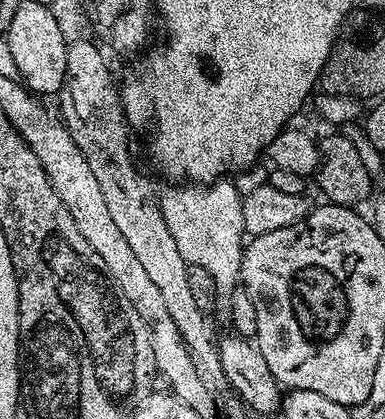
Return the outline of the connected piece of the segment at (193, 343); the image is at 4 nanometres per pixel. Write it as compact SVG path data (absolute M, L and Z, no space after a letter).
M68 41L67 74L63 78L60 100L60 119L71 134L75 146L79 146L83 158L87 158L87 166L91 166L91 171L95 173L99 191L107 202L107 211L111 213L116 228L123 233L123 238L127 238L131 251L147 270L151 282L155 282L167 305L167 314L171 314L182 342L201 369L201 375L206 381L213 382L213 379L221 376L218 333L213 333L213 324L209 321L212 319L201 312L199 306L195 306L187 283L189 265L179 254L179 246L175 246L171 230L167 230L167 222L155 192L153 196L152 182L137 169L133 161L133 148L129 145L131 129L121 104L118 85L113 85L113 76L109 73L104 54L91 41Z

